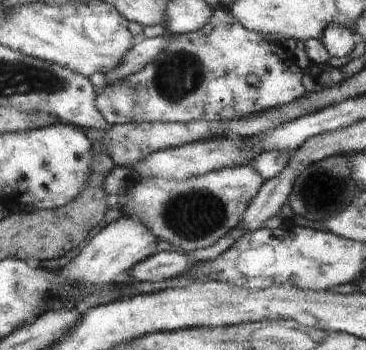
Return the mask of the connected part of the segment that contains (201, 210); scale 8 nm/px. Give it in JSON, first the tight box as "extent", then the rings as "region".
{"extent":[121,164,263,253],"region":[[[242,164],[221,168],[203,176],[193,176],[185,180],[171,180],[158,177],[144,177],[129,186],[127,193],[121,197],[125,216],[135,216],[145,224],[153,234],[157,234],[157,240],[167,241],[177,248],[183,249],[184,253],[208,248],[217,243],[223,236],[239,224],[239,218],[243,220],[244,214],[252,204],[253,196],[260,192],[263,185],[263,176],[251,168],[251,165]]]}

